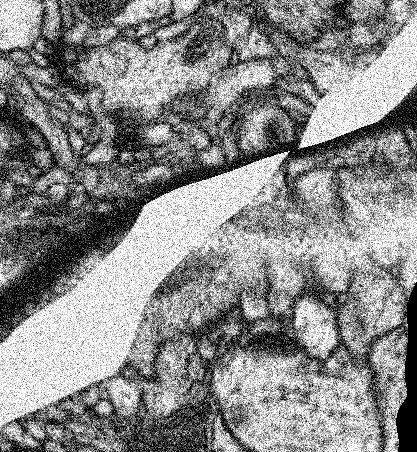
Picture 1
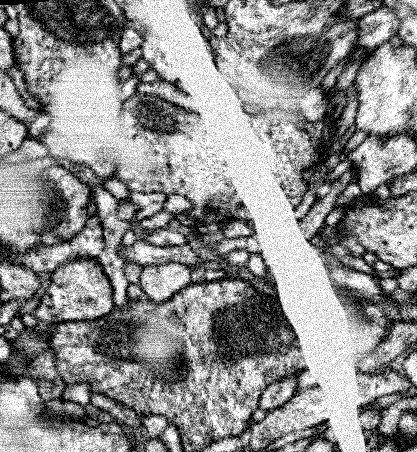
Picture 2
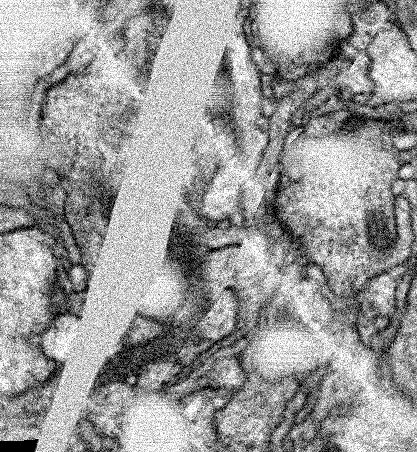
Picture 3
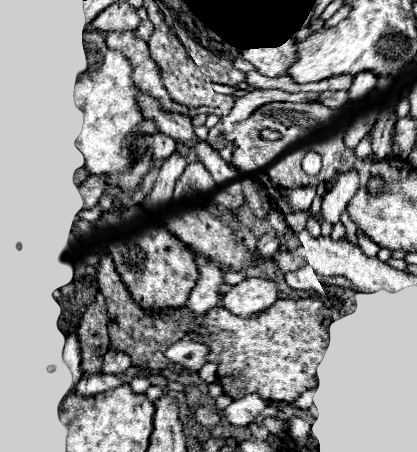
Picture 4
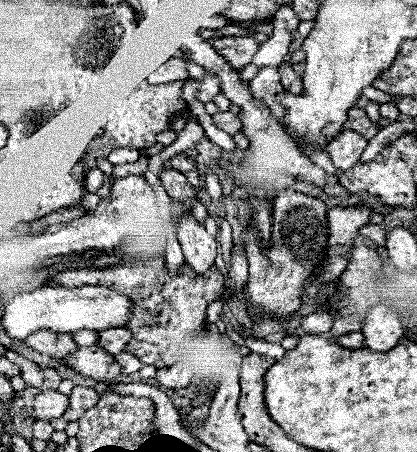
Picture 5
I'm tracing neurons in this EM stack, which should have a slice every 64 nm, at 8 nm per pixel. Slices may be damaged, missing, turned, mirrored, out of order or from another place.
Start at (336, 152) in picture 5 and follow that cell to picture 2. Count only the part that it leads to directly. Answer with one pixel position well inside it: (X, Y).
(19, 283)

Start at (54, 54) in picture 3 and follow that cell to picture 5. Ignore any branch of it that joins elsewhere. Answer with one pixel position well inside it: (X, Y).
(90, 362)

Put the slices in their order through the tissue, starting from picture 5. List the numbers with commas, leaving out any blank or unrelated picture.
5, 4, 3, 2, 1

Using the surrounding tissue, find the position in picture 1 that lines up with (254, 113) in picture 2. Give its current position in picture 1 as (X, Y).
(145, 44)

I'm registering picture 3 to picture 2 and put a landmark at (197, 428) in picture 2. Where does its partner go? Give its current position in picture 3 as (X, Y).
(56, 145)

